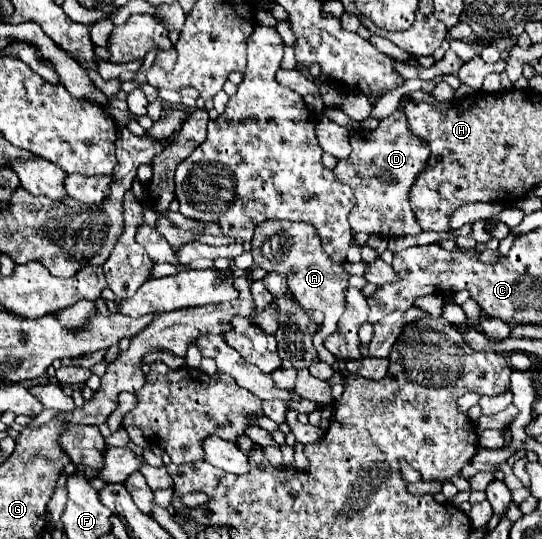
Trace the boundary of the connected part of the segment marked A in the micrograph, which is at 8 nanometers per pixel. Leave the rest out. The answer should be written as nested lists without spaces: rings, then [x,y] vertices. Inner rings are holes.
[[[266,220],[266,222],[258,224],[254,238],[252,238],[252,256],[254,256],[254,264],[258,268],[286,276],[288,288],[294,294],[300,294],[294,298],[302,308],[324,312],[326,320],[322,324],[322,330],[314,336],[314,346],[318,350],[320,360],[326,362],[328,366],[334,366],[336,358],[322,344],[324,344],[326,336],[330,336],[336,330],[336,322],[346,310],[344,292],[348,288],[348,278],[350,278],[350,274],[344,270],[346,260],[334,262],[324,252],[322,240],[314,226],[310,226],[306,222],[288,222],[288,220]]]

